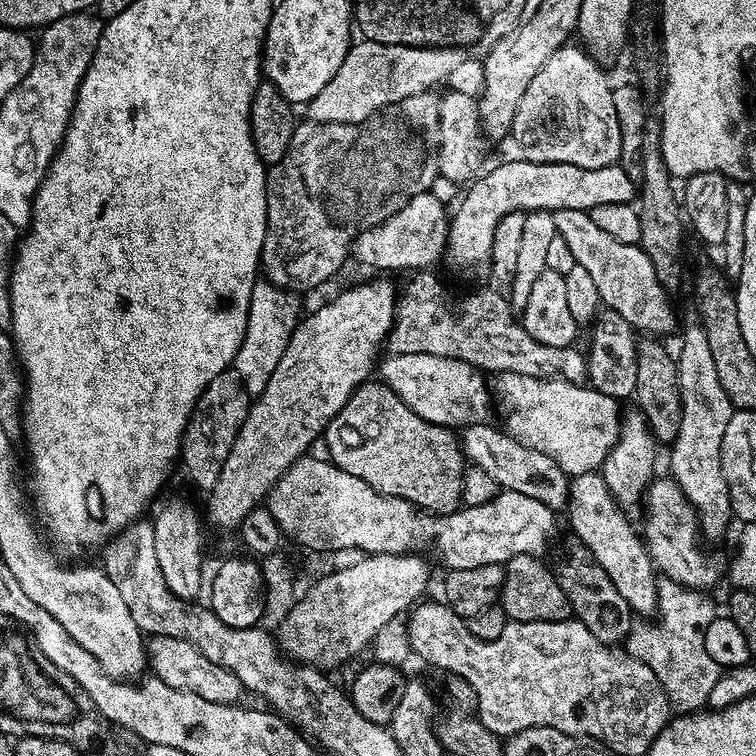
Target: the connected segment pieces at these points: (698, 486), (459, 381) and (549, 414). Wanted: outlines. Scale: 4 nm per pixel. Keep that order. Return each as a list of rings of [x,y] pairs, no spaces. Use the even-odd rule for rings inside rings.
[[[692,322],[684,328],[684,341],[678,351],[680,369],[680,393],[682,394],[682,427],[678,429],[678,438],[670,445],[672,452],[671,479],[688,499],[688,505],[696,512],[700,522],[700,531],[705,537],[720,540],[728,523],[733,523],[734,513],[726,478],[722,474],[722,434],[726,434],[726,425],[733,414],[730,398],[718,382],[718,370],[714,367],[714,358],[710,355],[710,342],[706,342],[704,327]]]
[[[396,353],[383,357],[377,367],[381,383],[394,390],[402,402],[432,425],[465,428],[470,424],[485,423],[489,417],[492,394],[481,369],[461,359],[442,358],[434,354]]]
[[[499,373],[495,377],[494,396],[500,399],[500,408],[504,411],[503,431],[512,436],[518,443],[527,448],[538,450],[554,462],[560,464],[563,472],[569,477],[575,477],[583,472],[595,472],[603,465],[608,457],[608,451],[616,444],[620,437],[620,421],[622,419],[621,405],[614,398],[602,394],[598,389],[591,386],[571,384],[568,380],[553,378],[530,378],[530,374]]]

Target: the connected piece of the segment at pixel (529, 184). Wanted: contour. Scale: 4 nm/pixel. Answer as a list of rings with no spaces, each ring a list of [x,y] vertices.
[[[523,158],[508,160],[492,168],[484,177],[473,179],[467,185],[468,193],[450,216],[446,260],[460,276],[483,283],[492,271],[492,247],[494,230],[506,214],[515,212],[557,212],[558,210],[582,210],[591,213],[594,206],[610,206],[621,203],[620,184],[607,180],[603,168],[579,168],[569,164],[530,162]]]

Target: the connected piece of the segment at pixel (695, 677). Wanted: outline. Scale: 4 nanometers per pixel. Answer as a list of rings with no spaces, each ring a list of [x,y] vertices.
[[[667,578],[661,579],[657,586],[657,624],[654,622],[640,622],[628,633],[626,641],[626,650],[634,658],[646,662],[650,670],[658,678],[658,682],[663,686],[664,693],[668,695],[668,703],[677,713],[687,714],[689,712],[701,711],[707,705],[710,698],[710,690],[714,690],[714,682],[718,682],[721,674],[721,666],[706,654],[706,626],[714,622],[718,615],[716,604],[711,600],[709,593],[695,588],[683,588],[673,580]]]

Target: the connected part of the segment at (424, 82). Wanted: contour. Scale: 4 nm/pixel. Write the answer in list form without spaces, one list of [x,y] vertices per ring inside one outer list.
[[[373,40],[355,41],[347,52],[338,72],[332,76],[323,90],[306,106],[309,121],[317,124],[357,124],[365,121],[373,113],[394,105],[404,98],[435,89],[436,84],[445,83],[455,67],[468,57],[467,51],[452,47],[412,47],[405,44],[378,43]]]

